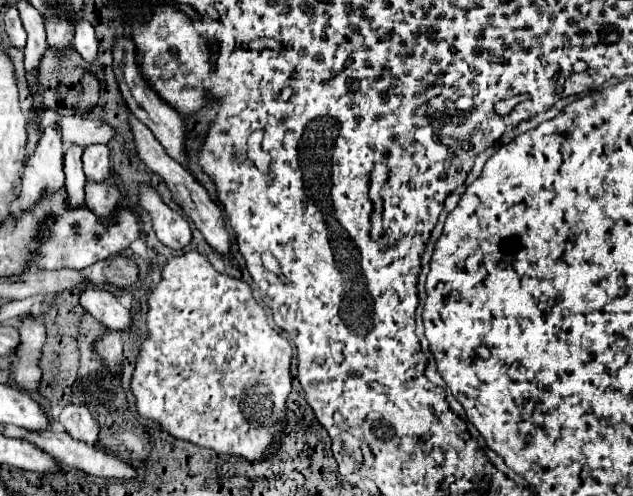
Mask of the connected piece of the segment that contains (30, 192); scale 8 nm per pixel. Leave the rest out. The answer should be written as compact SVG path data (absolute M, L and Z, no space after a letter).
M52 122L44 128L34 154L28 158L28 164L22 172L22 196L16 200L16 206L26 210L40 198L42 192L64 186L62 162L64 142L58 124Z

